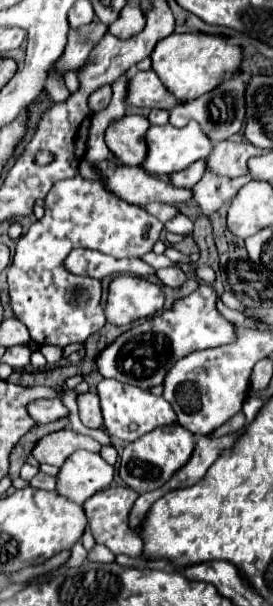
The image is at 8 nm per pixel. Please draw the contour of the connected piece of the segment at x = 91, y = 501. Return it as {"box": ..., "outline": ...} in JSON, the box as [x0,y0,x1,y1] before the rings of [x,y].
{"box":[83,486,143,558],"outline":[[[109,486],[105,490],[99,490],[91,498],[87,498],[83,504],[83,510],[89,518],[89,530],[95,538],[95,542],[107,546],[115,556],[125,554],[125,556],[137,558],[143,554],[141,536],[129,528],[129,512],[131,512],[131,506],[137,500],[137,496],[139,494],[135,490],[131,490],[129,486]]]}

